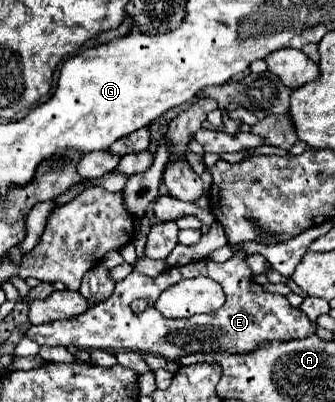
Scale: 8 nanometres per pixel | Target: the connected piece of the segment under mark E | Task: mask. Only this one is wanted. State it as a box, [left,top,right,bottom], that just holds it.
[28,251,316,361]

